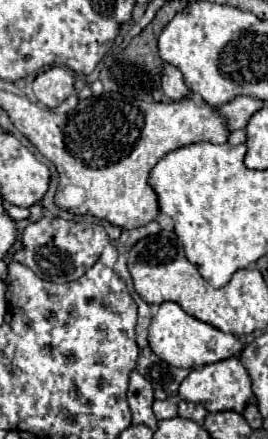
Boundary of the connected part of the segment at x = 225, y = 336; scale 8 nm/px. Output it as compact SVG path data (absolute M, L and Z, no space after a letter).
M161 303L157 309L157 315L153 317L149 325L149 347L155 355L159 355L163 361L167 361L173 367L203 367L207 363L217 363L223 359L229 359L243 351L245 343L231 333L223 333L209 323L203 323L195 319L193 315L187 315L177 303Z

